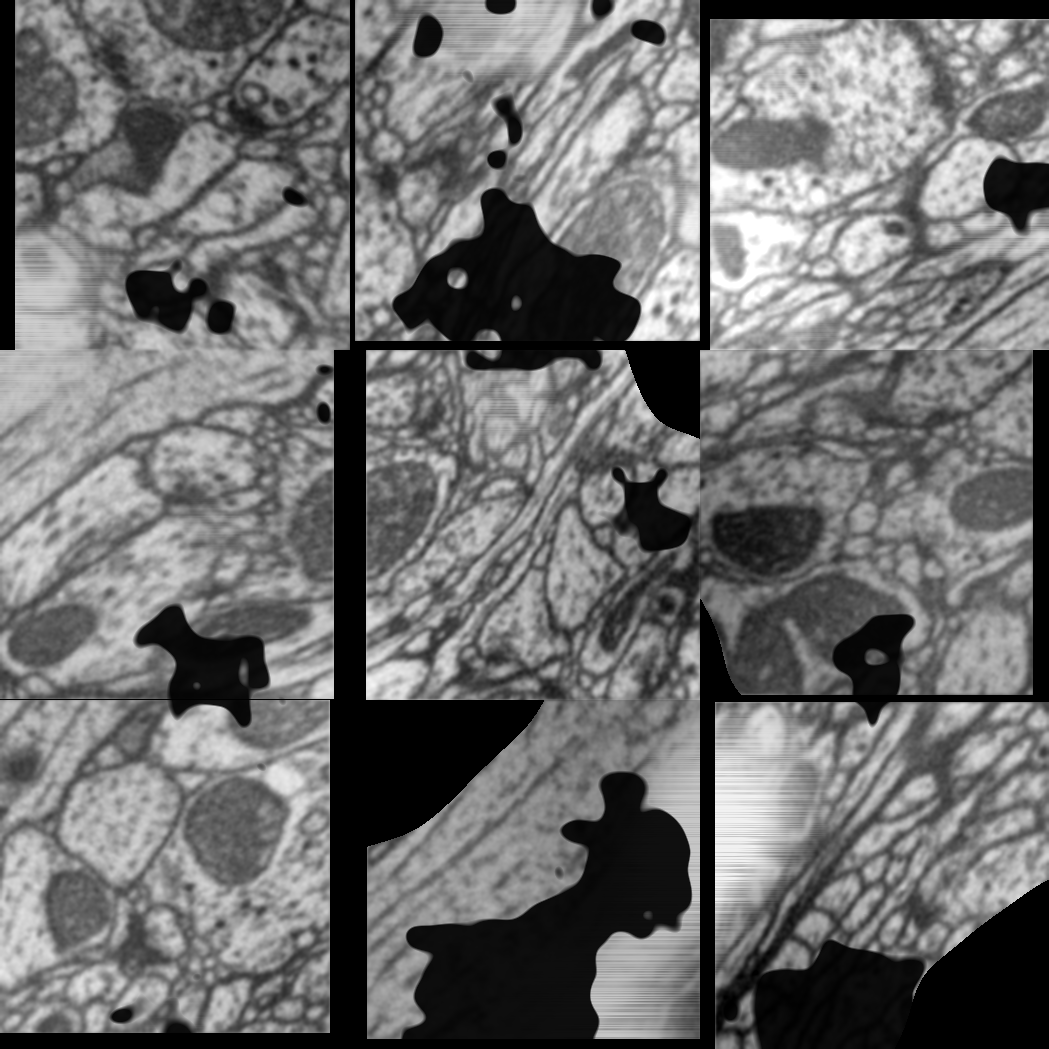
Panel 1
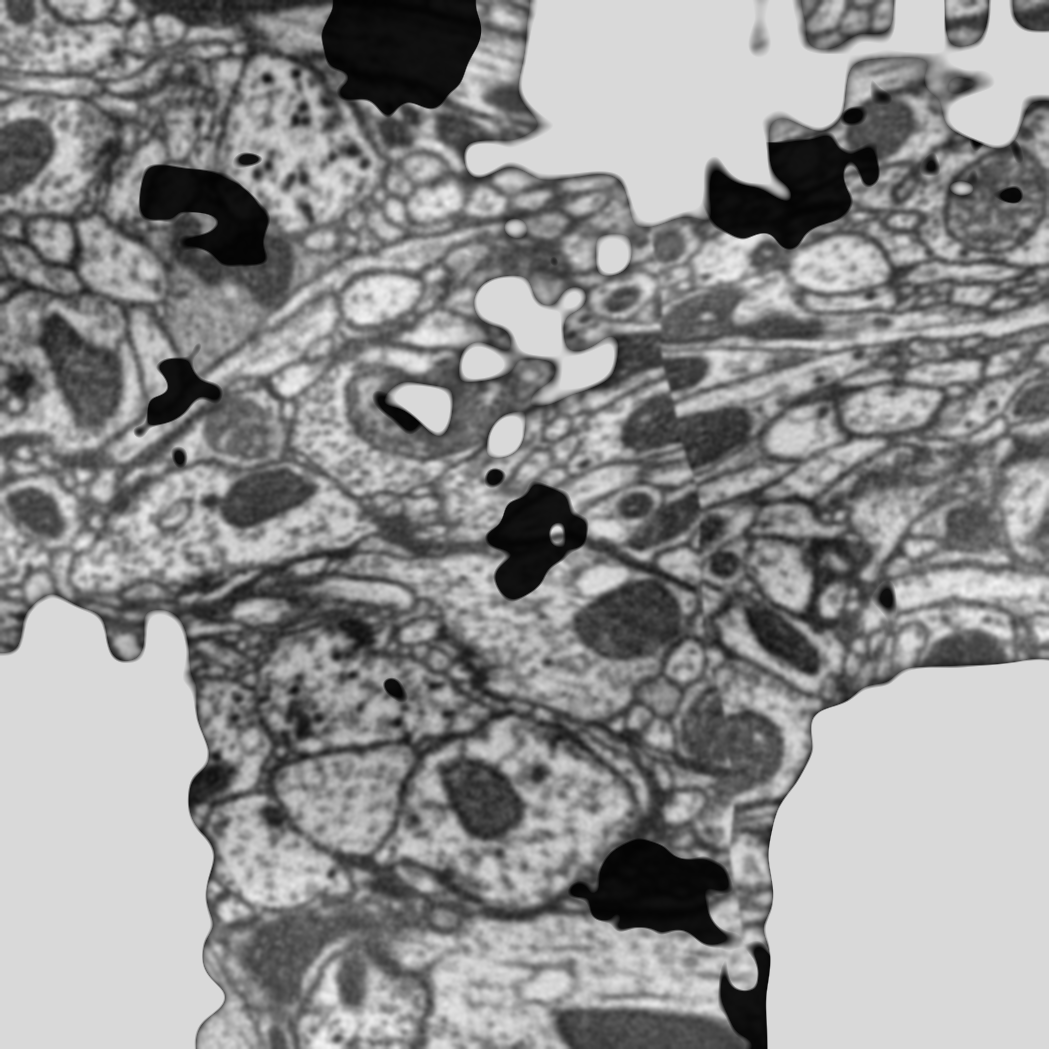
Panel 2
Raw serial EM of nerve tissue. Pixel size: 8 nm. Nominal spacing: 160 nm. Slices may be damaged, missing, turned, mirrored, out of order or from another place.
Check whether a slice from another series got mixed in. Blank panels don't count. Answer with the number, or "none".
none

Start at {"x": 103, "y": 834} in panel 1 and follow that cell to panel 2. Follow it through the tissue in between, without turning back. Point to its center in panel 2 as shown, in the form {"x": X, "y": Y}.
{"x": 350, "y": 803}

